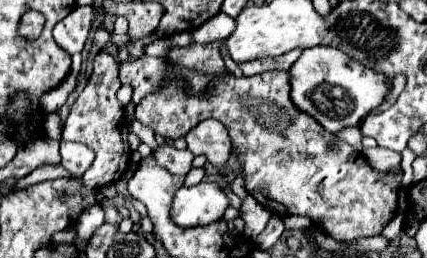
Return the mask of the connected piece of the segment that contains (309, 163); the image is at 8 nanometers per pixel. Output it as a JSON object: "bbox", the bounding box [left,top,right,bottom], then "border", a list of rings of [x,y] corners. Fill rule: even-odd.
{"bbox":[136,40,402,242],"border":[[[224,40],[190,44],[168,54],[176,64],[220,76],[218,86],[210,94],[202,98],[188,96],[184,82],[172,74],[170,82],[136,106],[136,120],[162,138],[178,138],[186,136],[200,120],[216,118],[228,128],[232,146],[240,154],[246,190],[264,208],[280,216],[308,216],[324,234],[342,242],[380,234],[398,210],[402,170],[380,172],[372,168],[356,148],[338,142],[312,116],[300,112],[290,100],[288,72],[264,72],[241,78],[227,72],[220,52],[222,44]],[[330,142],[334,142],[334,150],[330,150]]]}

